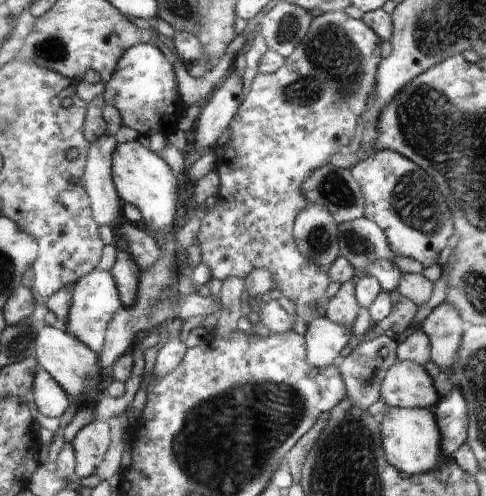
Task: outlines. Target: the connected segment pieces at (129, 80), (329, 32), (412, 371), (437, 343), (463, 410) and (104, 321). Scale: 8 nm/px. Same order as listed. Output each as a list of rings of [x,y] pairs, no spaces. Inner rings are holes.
[[[141,43],[124,54],[114,78],[106,85],[103,96],[106,104],[120,110],[125,126],[148,137],[158,132],[168,136],[178,132],[181,120],[189,109],[180,92],[180,81],[174,63],[168,60],[168,56],[155,43]]]
[[[334,11],[321,14],[320,16],[313,17],[312,24],[310,24],[310,30],[306,32],[306,36],[302,38],[302,42],[296,46],[296,50],[285,58],[284,64],[272,74],[264,74],[263,72],[256,73],[248,93],[243,96],[243,101],[240,103],[239,113],[234,118],[232,125],[232,141],[228,150],[222,150],[220,152],[219,161],[217,163],[217,169],[215,172],[221,179],[221,186],[216,197],[216,202],[210,212],[205,212],[204,218],[201,222],[201,230],[199,232],[199,242],[201,245],[202,261],[206,262],[212,272],[214,272],[214,278],[225,281],[232,276],[238,276],[242,280],[248,276],[255,269],[266,270],[270,272],[270,278],[272,278],[272,289],[279,289],[283,296],[290,298],[294,304],[296,304],[296,316],[301,316],[306,324],[310,324],[316,316],[325,316],[327,312],[327,302],[329,300],[326,296],[326,290],[328,290],[328,284],[330,284],[330,275],[326,272],[322,272],[315,262],[310,262],[307,258],[304,258],[300,254],[300,250],[296,248],[294,244],[293,226],[296,216],[306,209],[309,205],[306,202],[306,198],[300,194],[300,186],[302,182],[320,168],[324,164],[328,164],[335,154],[342,151],[344,146],[348,146],[356,134],[356,126],[358,126],[358,118],[360,114],[364,112],[366,108],[366,102],[368,102],[368,92],[372,90],[374,86],[374,76],[376,76],[376,68],[382,64],[382,56],[380,56],[380,44],[382,44],[382,38],[374,30],[362,22],[360,19],[354,19],[344,11]]]
[[[398,361],[384,376],[380,396],[386,406],[429,408],[438,400],[430,376],[419,363]]]
[[[442,302],[422,322],[422,332],[430,341],[431,361],[440,371],[451,375],[465,327],[466,323],[460,318],[452,302]]]
[[[455,382],[448,396],[433,411],[442,431],[443,453],[451,457],[468,438],[468,405]]]
[[[96,269],[92,274],[82,278],[74,288],[73,305],[70,318],[66,325],[66,330],[70,331],[75,338],[87,343],[92,350],[101,354],[107,345],[107,332],[112,318],[125,306],[118,282],[114,278],[112,271]]]

